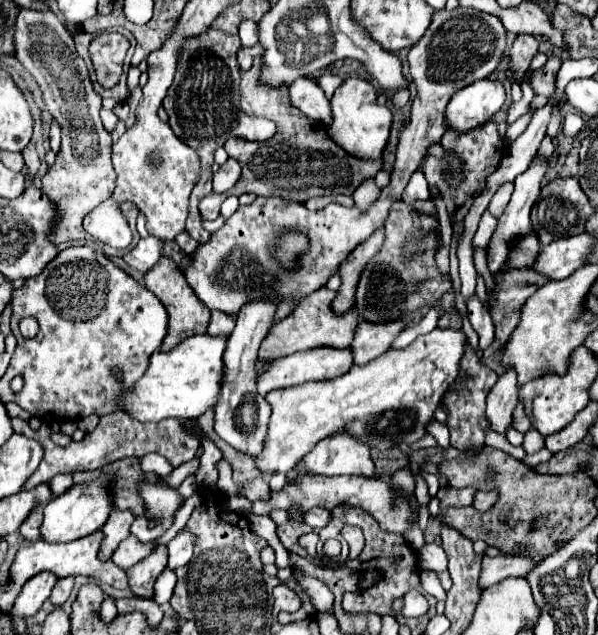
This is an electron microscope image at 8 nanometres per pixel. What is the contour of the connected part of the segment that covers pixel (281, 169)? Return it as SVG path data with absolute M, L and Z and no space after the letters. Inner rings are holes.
M261 57L253 61L249 71L241 71L241 107L247 115L257 115L271 119L277 125L277 133L269 141L247 141L247 139L229 139L225 143L225 151L229 157L237 159L243 167L243 175L237 185L227 193L209 193L199 203L199 213L203 219L217 219L219 207L229 195L255 193L263 197L283 197L287 201L305 203L311 197L323 195L353 195L355 189L365 181L373 179L381 169L381 161L357 159L345 153L327 133L319 121L305 117L299 109L289 105L287 87L271 89L269 85L261 85Z

